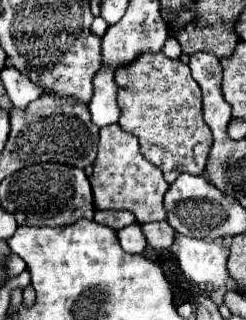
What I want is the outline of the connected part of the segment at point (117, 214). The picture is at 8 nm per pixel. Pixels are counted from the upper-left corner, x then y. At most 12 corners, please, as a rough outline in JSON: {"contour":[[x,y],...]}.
{"contour":[[96,209],[94,221],[114,227],[116,231],[136,219],[126,210]]}

